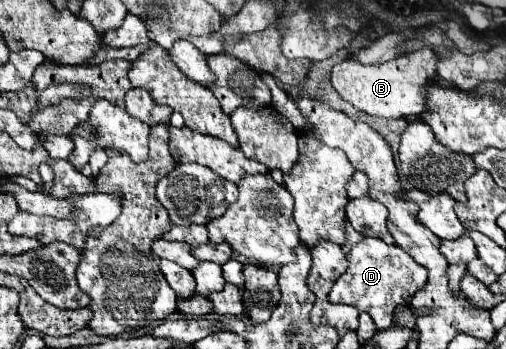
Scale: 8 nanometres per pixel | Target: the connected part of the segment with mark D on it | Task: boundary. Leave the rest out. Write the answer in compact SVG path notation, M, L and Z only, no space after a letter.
M362 239L350 249L348 269L334 283L328 299L330 303L346 303L358 311L366 311L372 315L378 329L386 329L392 325L394 309L426 283L427 275L427 270L414 263L414 259L410 259L398 245L388 245L380 239Z

